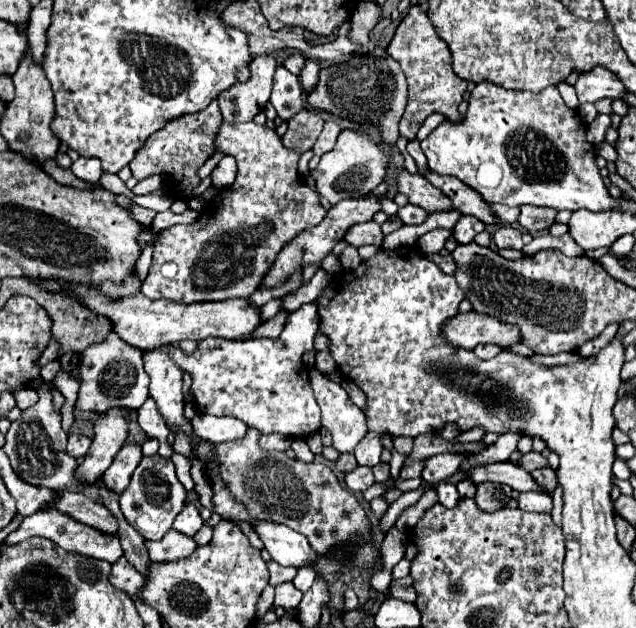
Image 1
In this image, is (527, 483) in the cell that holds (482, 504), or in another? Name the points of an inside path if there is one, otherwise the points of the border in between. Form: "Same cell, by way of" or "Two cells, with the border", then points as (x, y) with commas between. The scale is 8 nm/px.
Two cells, with the border (476, 485), (482, 484), (483, 482), (494, 482), (497, 484), (507, 484), (507, 486), (510, 486), (511, 488), (513, 488), (513, 490)

